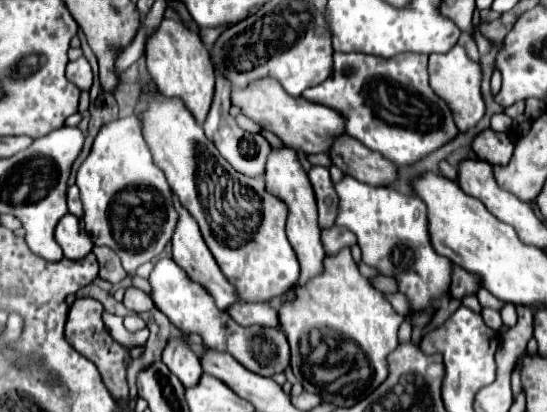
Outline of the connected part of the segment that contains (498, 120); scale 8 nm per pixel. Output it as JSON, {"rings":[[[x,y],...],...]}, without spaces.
{"rings":[[[504,113],[495,114],[490,121],[490,128],[496,132],[507,132],[511,129],[513,121]]]}

